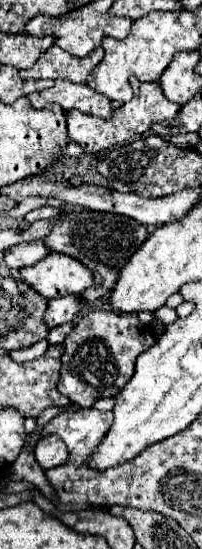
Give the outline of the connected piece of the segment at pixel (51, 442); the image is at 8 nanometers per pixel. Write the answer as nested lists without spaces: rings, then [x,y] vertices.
[[[43,436],[35,446],[35,460],[43,470],[65,464],[67,446],[59,436]]]

